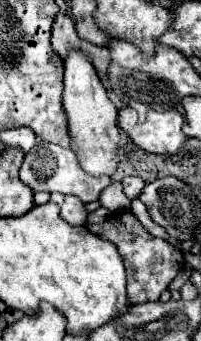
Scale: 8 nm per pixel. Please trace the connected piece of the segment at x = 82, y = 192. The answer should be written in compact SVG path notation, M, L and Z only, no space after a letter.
M38 141L36 147L26 153L22 169L20 169L20 179L32 189L32 191L48 191L48 193L64 193L64 195L76 195L82 203L90 203L90 201L98 201L98 195L104 187L110 185L110 177L90 177L88 173L84 173L78 165L76 155L70 149L64 147L56 147L52 143L44 143Z

